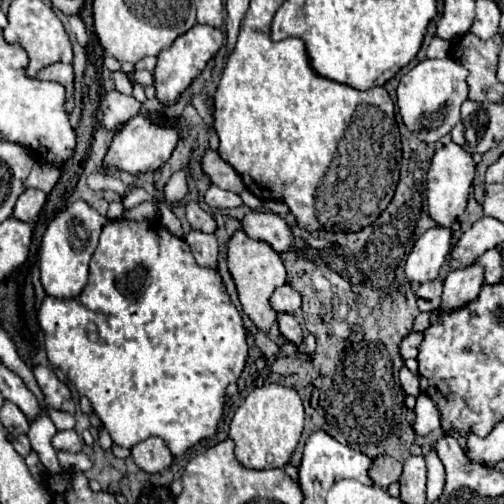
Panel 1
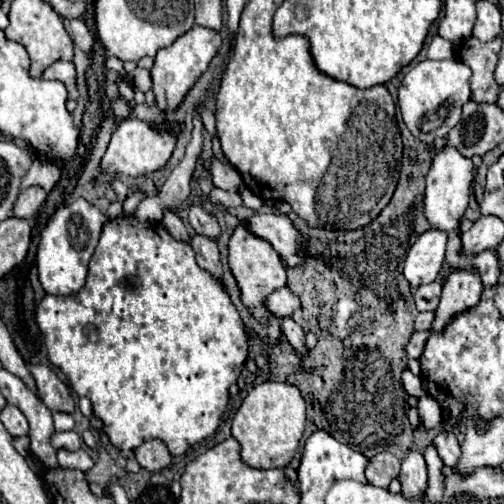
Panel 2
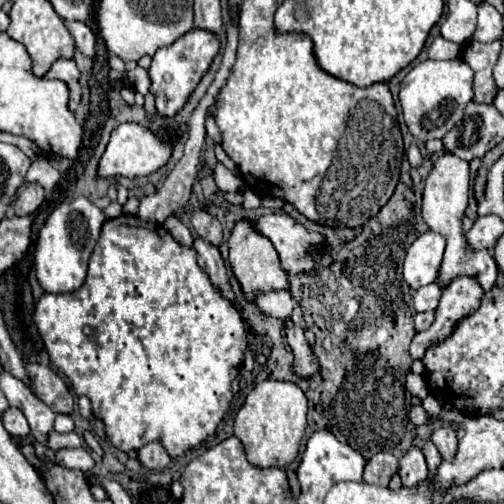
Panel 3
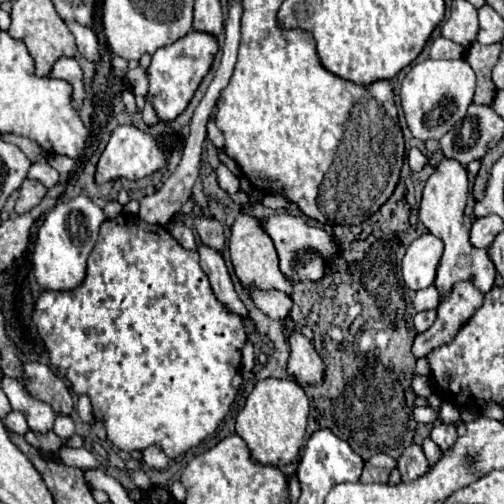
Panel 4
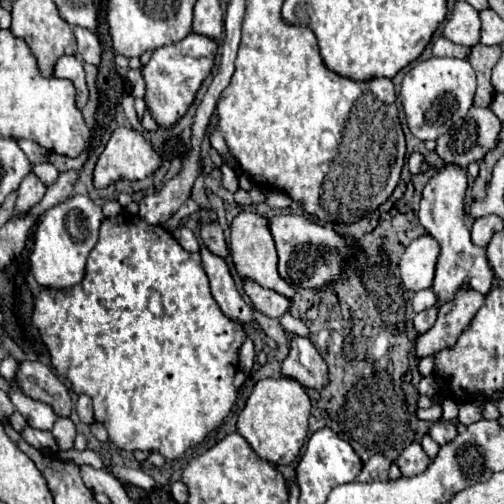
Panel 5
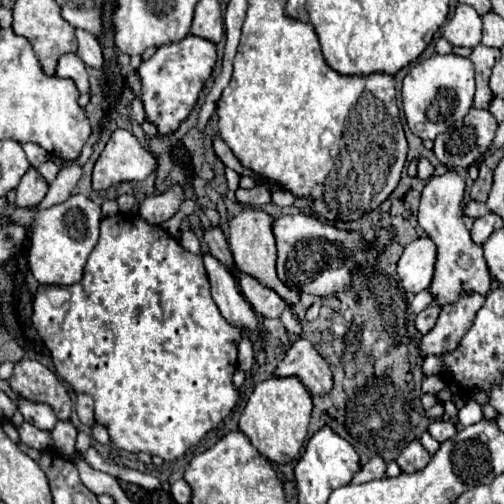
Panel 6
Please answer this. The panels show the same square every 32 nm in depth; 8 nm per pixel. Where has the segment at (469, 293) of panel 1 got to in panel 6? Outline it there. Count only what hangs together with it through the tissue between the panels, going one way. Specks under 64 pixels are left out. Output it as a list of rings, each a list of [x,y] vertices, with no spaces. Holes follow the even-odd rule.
[[[472,292],[460,296],[454,304],[442,306],[436,326],[420,340],[420,354],[440,356],[444,352],[454,350],[460,338],[464,336],[464,332],[468,332],[468,328],[472,326],[472,320],[476,312],[482,308],[482,304],[484,304],[484,296]]]

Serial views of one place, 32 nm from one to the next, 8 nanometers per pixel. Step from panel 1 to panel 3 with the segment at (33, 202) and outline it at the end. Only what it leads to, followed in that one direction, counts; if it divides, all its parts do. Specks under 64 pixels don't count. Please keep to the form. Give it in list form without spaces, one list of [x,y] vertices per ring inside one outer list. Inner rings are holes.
[[[28,184],[14,202],[14,214],[16,216],[32,216],[40,204],[46,200],[46,192],[38,184]]]

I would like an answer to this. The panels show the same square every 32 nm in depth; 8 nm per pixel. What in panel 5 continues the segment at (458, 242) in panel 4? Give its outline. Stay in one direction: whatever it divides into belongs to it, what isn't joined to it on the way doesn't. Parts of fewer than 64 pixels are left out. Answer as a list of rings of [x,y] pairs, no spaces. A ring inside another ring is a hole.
[[[442,164],[442,168],[438,168],[436,176],[428,180],[422,192],[418,220],[426,228],[426,232],[440,242],[440,248],[442,248],[436,264],[436,278],[432,284],[434,292],[438,294],[438,304],[452,300],[454,292],[460,286],[470,286],[480,294],[488,294],[494,280],[494,272],[492,272],[492,266],[488,264],[486,250],[472,244],[470,232],[464,224],[466,188],[468,188],[466,172],[458,164]]]

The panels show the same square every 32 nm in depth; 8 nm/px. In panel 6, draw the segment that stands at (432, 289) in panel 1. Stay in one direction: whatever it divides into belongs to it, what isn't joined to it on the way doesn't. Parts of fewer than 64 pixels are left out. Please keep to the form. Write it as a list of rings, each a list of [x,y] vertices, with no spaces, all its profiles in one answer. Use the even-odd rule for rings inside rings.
[[[424,290],[424,292],[418,292],[414,298],[412,298],[412,302],[410,302],[410,308],[414,310],[414,314],[420,314],[426,306],[430,306],[434,300],[432,300],[432,292],[428,292],[428,290]]]

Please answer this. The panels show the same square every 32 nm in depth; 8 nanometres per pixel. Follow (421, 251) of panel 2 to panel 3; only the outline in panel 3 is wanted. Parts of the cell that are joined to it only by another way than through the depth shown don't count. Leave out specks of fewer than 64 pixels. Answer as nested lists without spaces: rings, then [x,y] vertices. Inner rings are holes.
[[[424,232],[414,240],[404,258],[404,280],[410,288],[418,290],[430,282],[436,282],[444,256],[444,236],[436,232]]]

